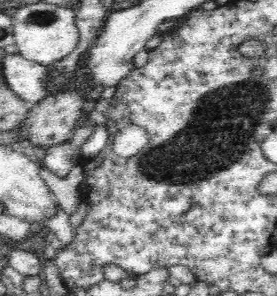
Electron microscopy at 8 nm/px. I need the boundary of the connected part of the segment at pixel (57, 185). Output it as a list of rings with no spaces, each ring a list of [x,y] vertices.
[[[40,143],[35,144],[35,148],[37,152],[36,162],[38,162],[37,167],[39,168],[41,179],[45,182],[50,192],[52,192],[57,203],[70,216],[78,207],[78,194],[76,188],[82,184],[84,178],[82,166],[80,164],[75,164],[70,169],[68,178],[62,180],[45,165],[45,156],[47,155],[48,148]]]

